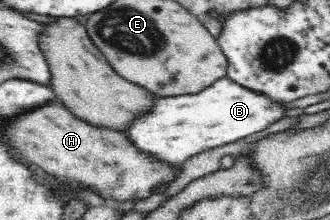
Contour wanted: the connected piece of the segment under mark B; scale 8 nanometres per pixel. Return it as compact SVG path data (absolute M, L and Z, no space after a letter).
M226 77L199 93L158 97L153 112L135 119L127 136L141 151L180 167L187 158L199 152L236 144L241 138L265 130L287 117L285 105L288 104L273 101L267 95L247 89Z

